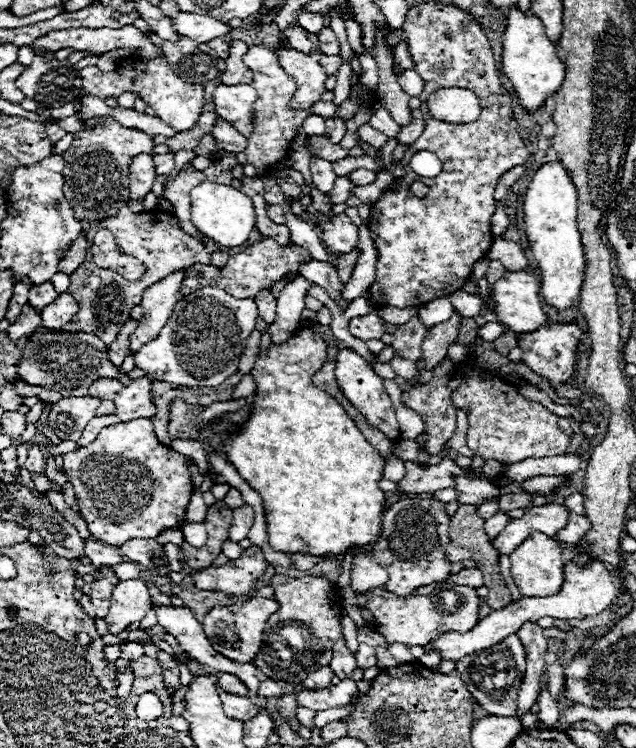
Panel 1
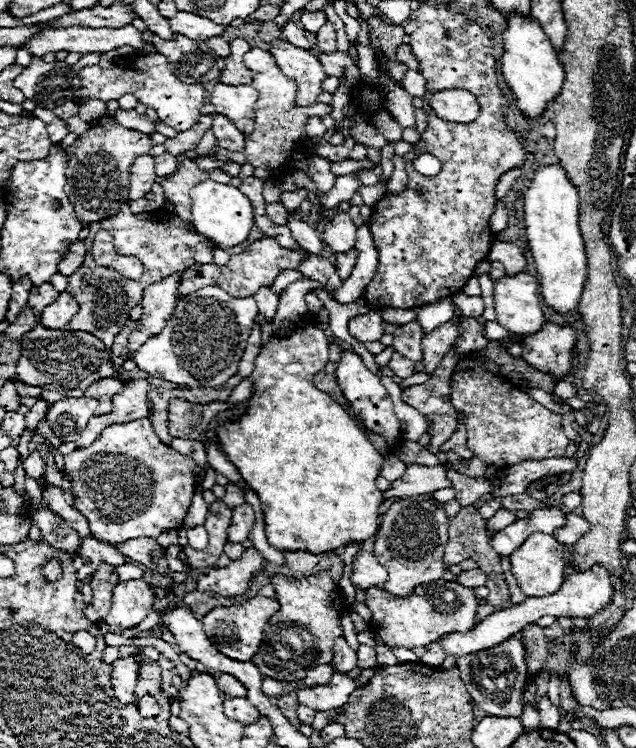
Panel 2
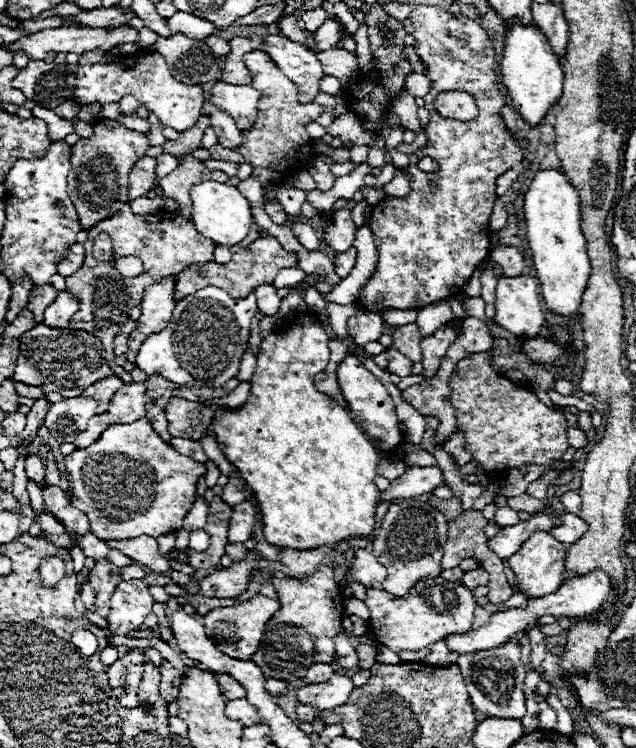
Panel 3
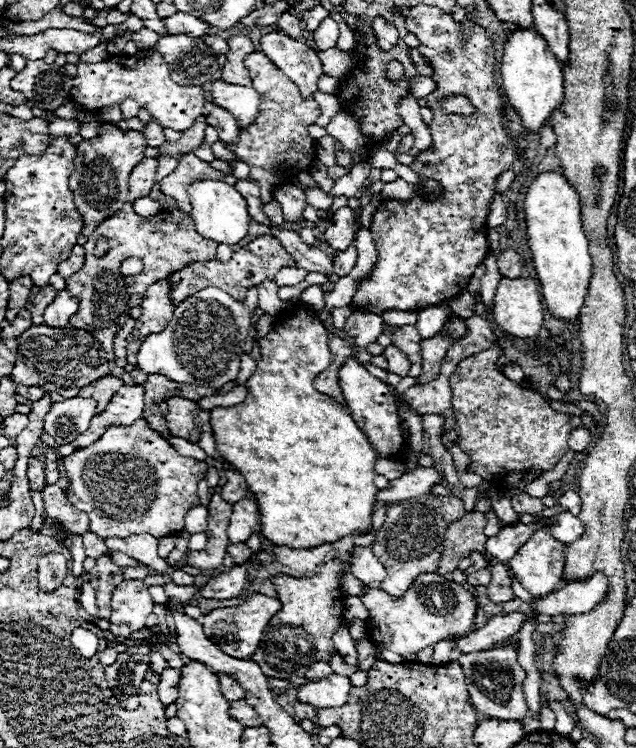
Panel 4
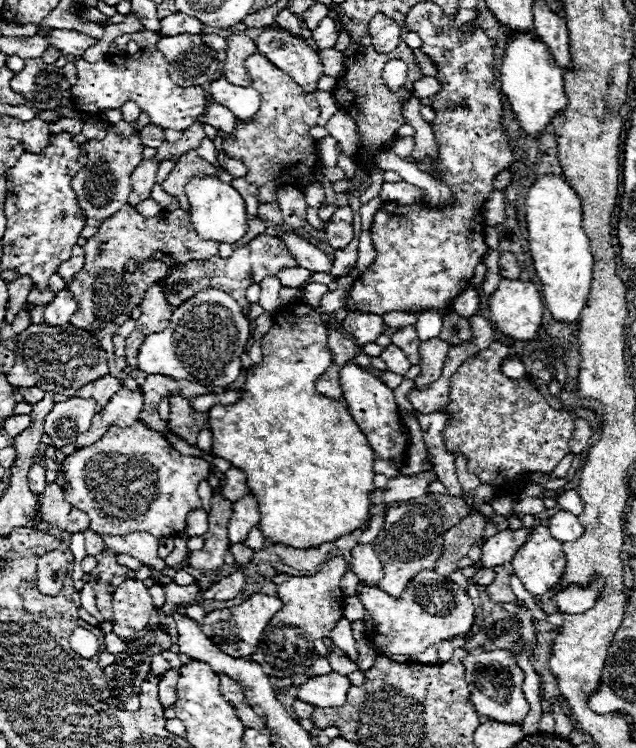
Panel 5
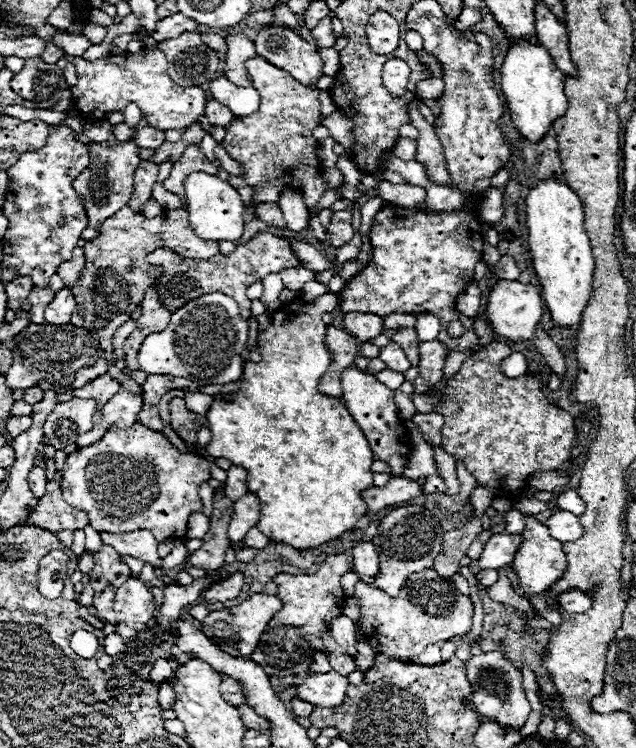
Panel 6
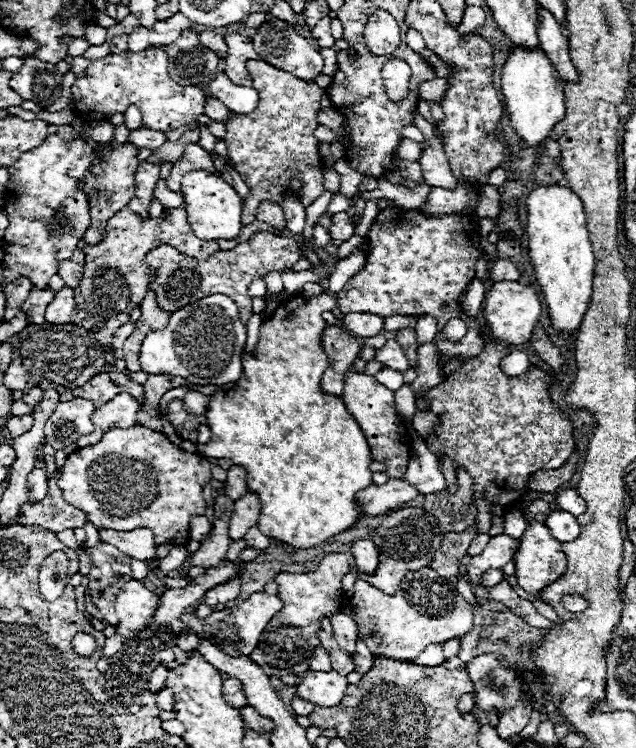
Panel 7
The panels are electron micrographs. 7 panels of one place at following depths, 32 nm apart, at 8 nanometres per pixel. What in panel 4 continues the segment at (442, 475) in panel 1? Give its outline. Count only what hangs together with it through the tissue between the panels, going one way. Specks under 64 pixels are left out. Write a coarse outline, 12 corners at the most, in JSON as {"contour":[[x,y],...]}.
{"contour":[[418,468],[376,492],[376,504],[428,494],[440,482],[434,468]]}

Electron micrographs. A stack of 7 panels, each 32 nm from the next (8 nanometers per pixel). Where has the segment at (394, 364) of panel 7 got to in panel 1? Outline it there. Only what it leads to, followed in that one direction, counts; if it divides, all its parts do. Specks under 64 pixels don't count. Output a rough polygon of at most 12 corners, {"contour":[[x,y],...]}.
{"contour":[[400,356],[390,360],[400,378],[418,376],[416,362]]}

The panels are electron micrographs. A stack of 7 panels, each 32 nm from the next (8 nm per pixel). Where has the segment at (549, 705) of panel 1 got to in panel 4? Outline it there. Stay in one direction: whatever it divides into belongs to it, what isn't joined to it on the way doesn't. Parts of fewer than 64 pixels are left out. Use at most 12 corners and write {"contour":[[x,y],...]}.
{"contour":[[542,704],[540,730],[552,732],[556,716]]}

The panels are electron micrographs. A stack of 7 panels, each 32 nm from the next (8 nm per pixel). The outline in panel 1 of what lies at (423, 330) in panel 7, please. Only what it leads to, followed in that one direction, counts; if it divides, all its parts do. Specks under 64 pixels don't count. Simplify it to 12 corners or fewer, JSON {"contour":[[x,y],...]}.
{"contour":[[436,298],[418,308],[418,318],[430,330],[450,318],[454,306]]}

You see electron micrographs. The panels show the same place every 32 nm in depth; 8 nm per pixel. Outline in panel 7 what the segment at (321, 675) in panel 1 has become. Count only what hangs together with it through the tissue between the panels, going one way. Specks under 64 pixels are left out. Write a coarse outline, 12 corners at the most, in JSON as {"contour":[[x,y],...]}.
{"contour":[[322,646],[314,648],[310,670],[330,672],[330,656]]}

